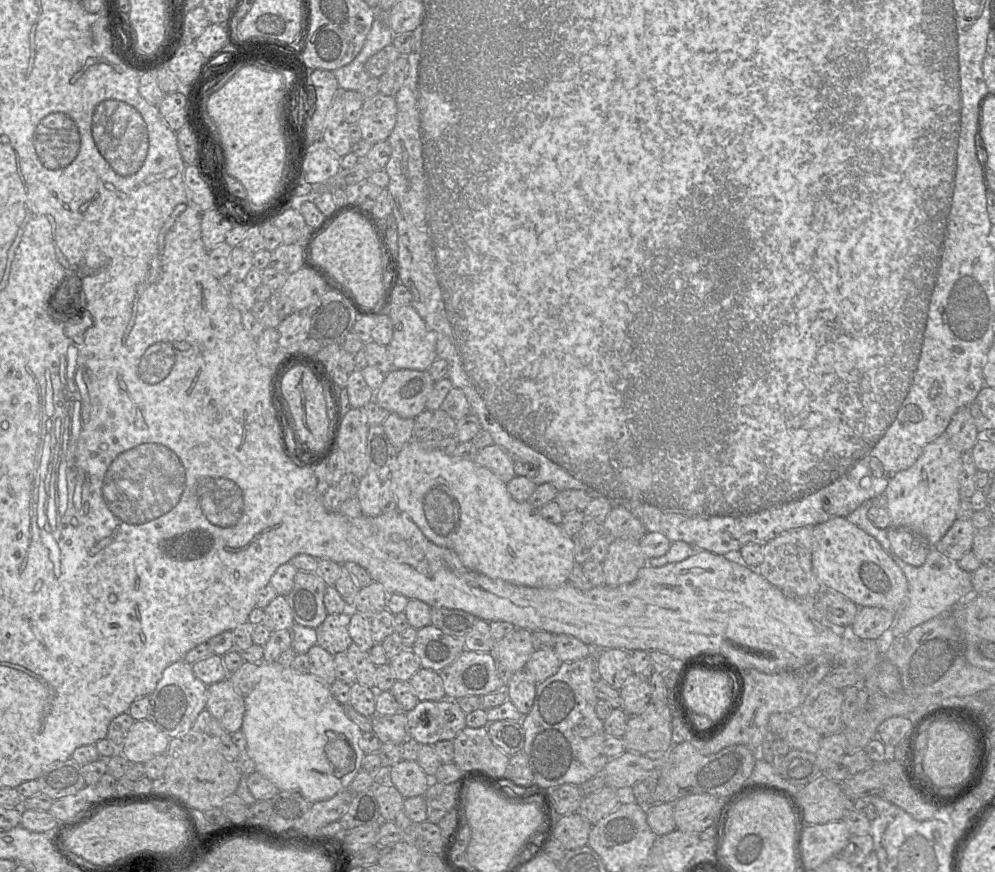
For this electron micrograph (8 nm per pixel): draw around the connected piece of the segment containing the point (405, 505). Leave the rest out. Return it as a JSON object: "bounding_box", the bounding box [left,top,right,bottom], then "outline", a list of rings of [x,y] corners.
{"bounding_box":[390,439,576,587],"outline":[[[414,439],[398,449],[390,479],[397,509],[412,520],[431,542],[454,551],[468,569],[528,587],[557,587],[568,582],[576,563],[573,538],[567,536],[559,525],[546,521],[539,509],[528,501],[514,500],[507,483],[486,467],[475,461],[446,455],[439,449],[426,448]]]}

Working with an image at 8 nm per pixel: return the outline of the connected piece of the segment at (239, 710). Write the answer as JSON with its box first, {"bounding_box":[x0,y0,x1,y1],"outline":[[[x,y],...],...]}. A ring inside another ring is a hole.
{"bounding_box":[206,679,245,734],"outline":[[[224,679],[208,685],[206,709],[231,734],[242,728],[245,696],[236,690],[229,679]]]}

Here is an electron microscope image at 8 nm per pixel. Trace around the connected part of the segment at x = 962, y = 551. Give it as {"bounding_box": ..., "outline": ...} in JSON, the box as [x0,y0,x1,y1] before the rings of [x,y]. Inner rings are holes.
{"bounding_box":[934,518,976,561],"outline":[[[957,518],[934,548],[948,558],[958,561],[972,550],[976,531],[971,521]]]}

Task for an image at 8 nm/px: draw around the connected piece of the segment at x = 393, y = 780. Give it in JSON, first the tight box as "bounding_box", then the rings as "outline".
{"bounding_box":[390,760,431,798],"outline":[[[400,760],[390,767],[390,783],[403,798],[423,796],[431,784],[431,777],[417,761]]]}

